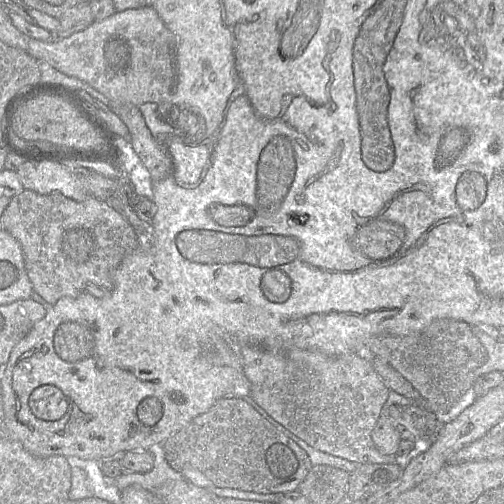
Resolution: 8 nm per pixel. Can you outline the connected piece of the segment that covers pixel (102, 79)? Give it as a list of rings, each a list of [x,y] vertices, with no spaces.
[[[151,5],[116,12],[102,21],[94,21],[86,29],[60,40],[42,41],[27,38],[27,50],[38,61],[46,61],[65,75],[76,77],[113,102],[128,102],[139,107],[143,103],[164,104],[173,120],[173,91],[176,82],[176,40]]]

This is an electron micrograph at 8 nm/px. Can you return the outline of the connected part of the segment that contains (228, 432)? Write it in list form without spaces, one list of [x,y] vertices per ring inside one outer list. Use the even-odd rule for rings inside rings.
[[[239,397],[220,399],[207,412],[173,433],[162,446],[166,460],[178,472],[185,466],[192,466],[201,471],[216,487],[260,494],[289,493],[297,490],[313,467],[303,449]]]

